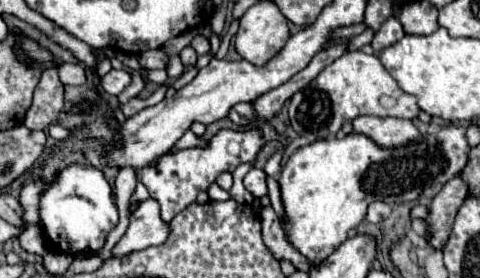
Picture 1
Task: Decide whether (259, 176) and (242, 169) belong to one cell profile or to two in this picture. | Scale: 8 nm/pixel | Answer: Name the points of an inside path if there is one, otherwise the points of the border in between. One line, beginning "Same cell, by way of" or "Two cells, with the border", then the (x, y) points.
Two cells, with the border (252, 167), (251, 170), (249, 170), (249, 173), (245, 176), (244, 185), (245, 188), (254, 196), (254, 199), (256, 201)

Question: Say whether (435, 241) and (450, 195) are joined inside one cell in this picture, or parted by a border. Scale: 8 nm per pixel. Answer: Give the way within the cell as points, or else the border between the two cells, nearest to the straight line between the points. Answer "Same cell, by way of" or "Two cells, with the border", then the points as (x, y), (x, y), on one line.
Same cell, by way of (440, 219)

